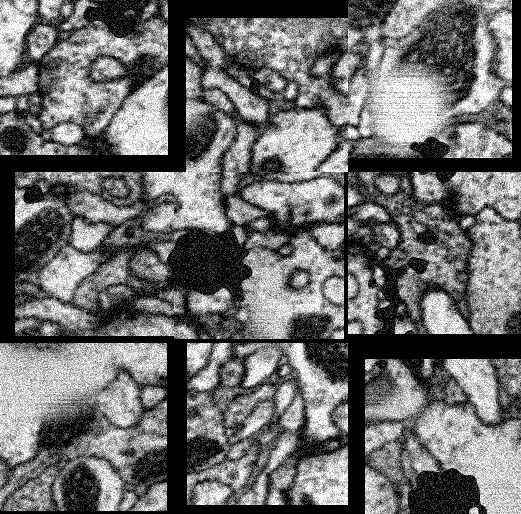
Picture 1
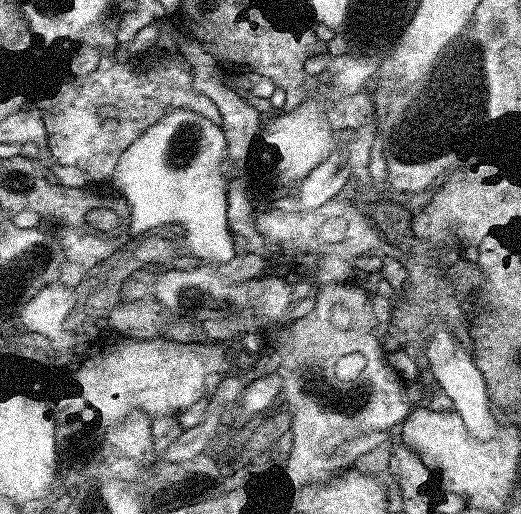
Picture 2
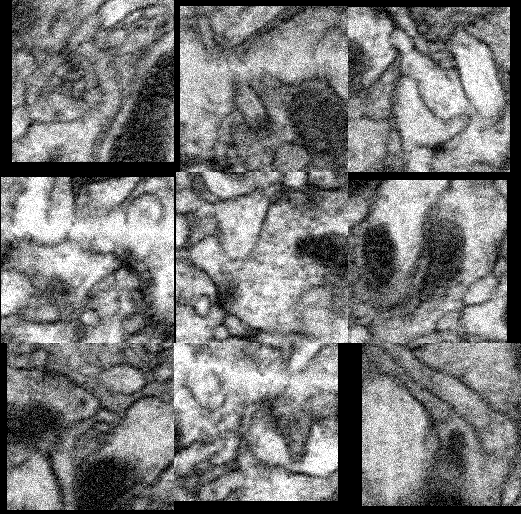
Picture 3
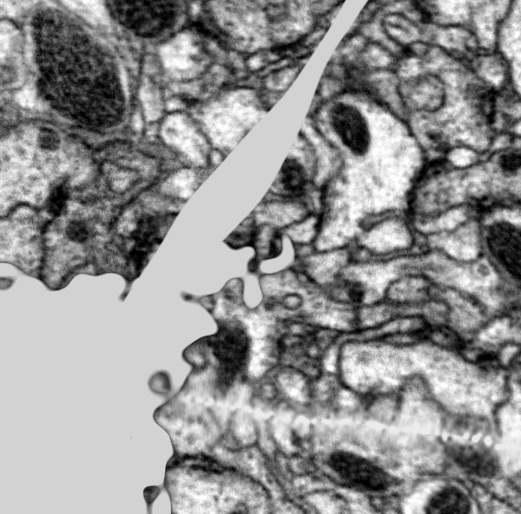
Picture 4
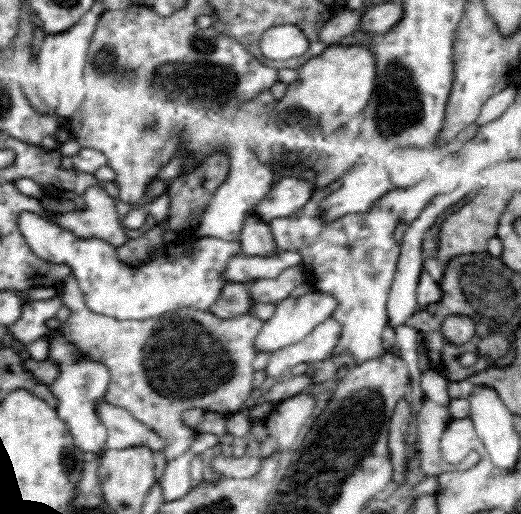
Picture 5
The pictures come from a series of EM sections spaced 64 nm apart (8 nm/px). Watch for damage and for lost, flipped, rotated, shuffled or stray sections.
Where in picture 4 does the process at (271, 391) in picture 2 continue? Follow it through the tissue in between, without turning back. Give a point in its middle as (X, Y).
(296, 386)

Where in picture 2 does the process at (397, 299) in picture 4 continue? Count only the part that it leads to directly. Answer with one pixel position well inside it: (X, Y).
(139, 287)

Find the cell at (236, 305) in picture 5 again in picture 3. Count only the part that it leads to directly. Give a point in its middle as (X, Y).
(41, 310)

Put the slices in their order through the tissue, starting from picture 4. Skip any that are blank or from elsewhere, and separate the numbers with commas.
4, 1, 2, 3, 5

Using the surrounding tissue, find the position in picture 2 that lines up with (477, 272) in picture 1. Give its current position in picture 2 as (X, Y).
(478, 302)

